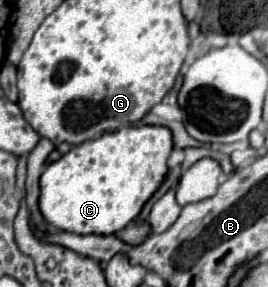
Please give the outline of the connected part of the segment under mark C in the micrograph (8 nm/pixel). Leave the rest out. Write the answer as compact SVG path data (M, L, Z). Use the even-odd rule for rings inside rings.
M131 125L115 133L105 133L97 139L85 141L65 153L59 161L49 163L41 175L39 207L45 221L61 231L79 235L111 235L125 229L149 201L149 197L161 187L167 175L167 159L173 151L173 137L167 127L157 125Z

